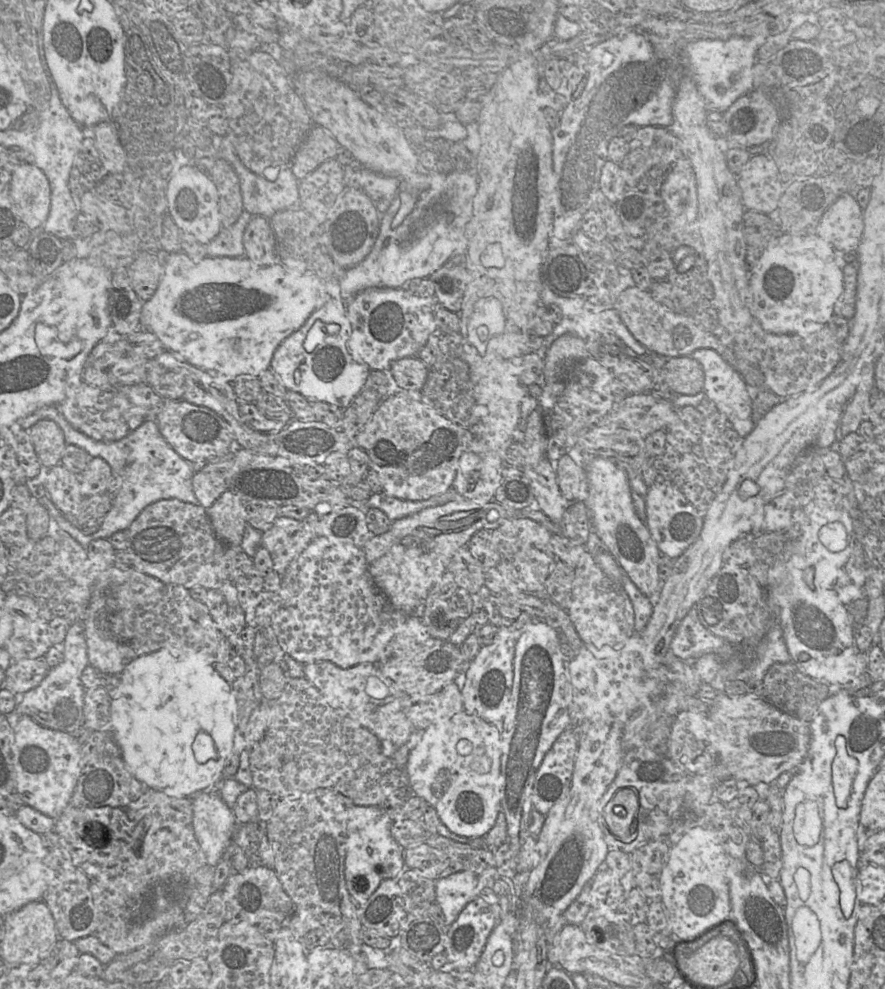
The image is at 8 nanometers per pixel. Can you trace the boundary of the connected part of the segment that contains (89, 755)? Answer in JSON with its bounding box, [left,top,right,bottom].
[53,730,215,954]

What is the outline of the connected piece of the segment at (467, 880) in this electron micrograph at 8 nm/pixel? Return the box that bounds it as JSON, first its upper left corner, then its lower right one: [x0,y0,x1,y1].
[435,870,477,926]

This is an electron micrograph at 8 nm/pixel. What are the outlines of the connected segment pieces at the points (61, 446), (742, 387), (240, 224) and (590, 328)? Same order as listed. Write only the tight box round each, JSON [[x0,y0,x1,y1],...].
[[28,420,67,467],[690,348,755,437],[205,210,253,257],[540,279,669,371]]

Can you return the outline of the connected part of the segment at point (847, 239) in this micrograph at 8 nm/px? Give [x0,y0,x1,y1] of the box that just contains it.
[815,192,863,251]

